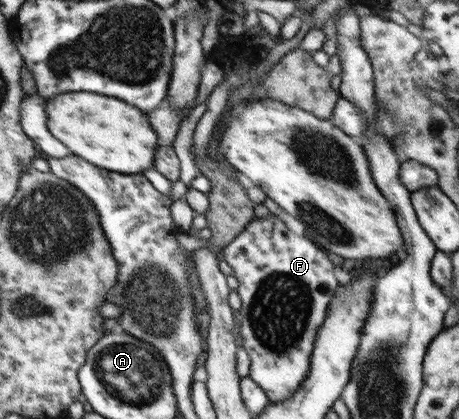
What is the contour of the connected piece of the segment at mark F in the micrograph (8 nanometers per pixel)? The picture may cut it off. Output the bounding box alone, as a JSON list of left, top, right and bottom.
[223,214,340,402]

